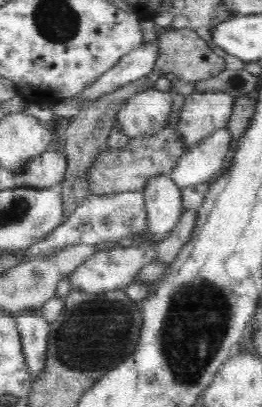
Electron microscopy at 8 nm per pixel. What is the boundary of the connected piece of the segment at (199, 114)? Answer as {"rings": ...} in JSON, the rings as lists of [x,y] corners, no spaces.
{"rings":[[[220,91],[198,93],[185,97],[184,107],[176,121],[176,131],[188,150],[215,130],[224,128],[230,120],[235,96]]]}

